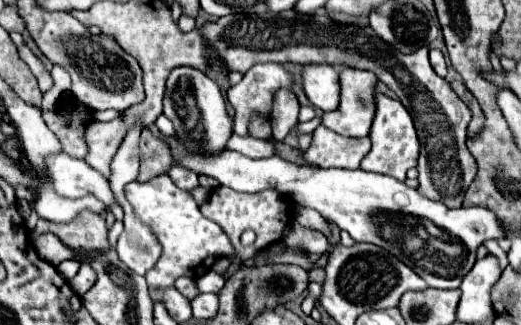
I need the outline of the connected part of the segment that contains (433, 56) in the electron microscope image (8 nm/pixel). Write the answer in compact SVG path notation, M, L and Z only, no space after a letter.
M436 49L430 51L430 63L432 63L432 69L434 69L438 75L446 77L446 73L448 73L448 69L446 69L446 59L444 59L444 55L442 55L440 51L436 51Z

